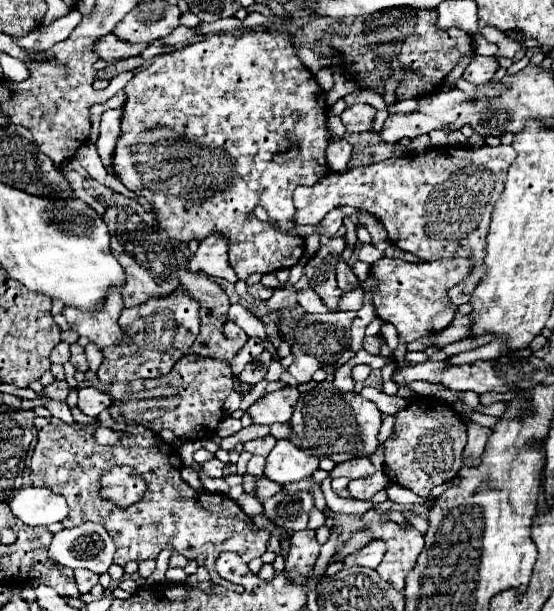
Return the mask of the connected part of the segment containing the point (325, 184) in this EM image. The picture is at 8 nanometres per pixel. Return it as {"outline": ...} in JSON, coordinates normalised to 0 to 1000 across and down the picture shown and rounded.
{"outline":[[[796,239],[774,242],[767,252],[735,252],[720,259],[702,259],[666,272],[634,272],[626,282],[594,282],[590,291],[565,304],[536,304],[529,314],[532,327],[532,363],[536,367],[572,367],[594,344],[608,337],[637,337],[670,347],[699,376],[709,403],[756,419],[760,426],[789,422],[847,422],[857,448],[872,455],[872,422],[875,422],[875,386],[886,360],[886,344],[908,314],[915,291],[915,275],[930,262],[926,239]]]}

